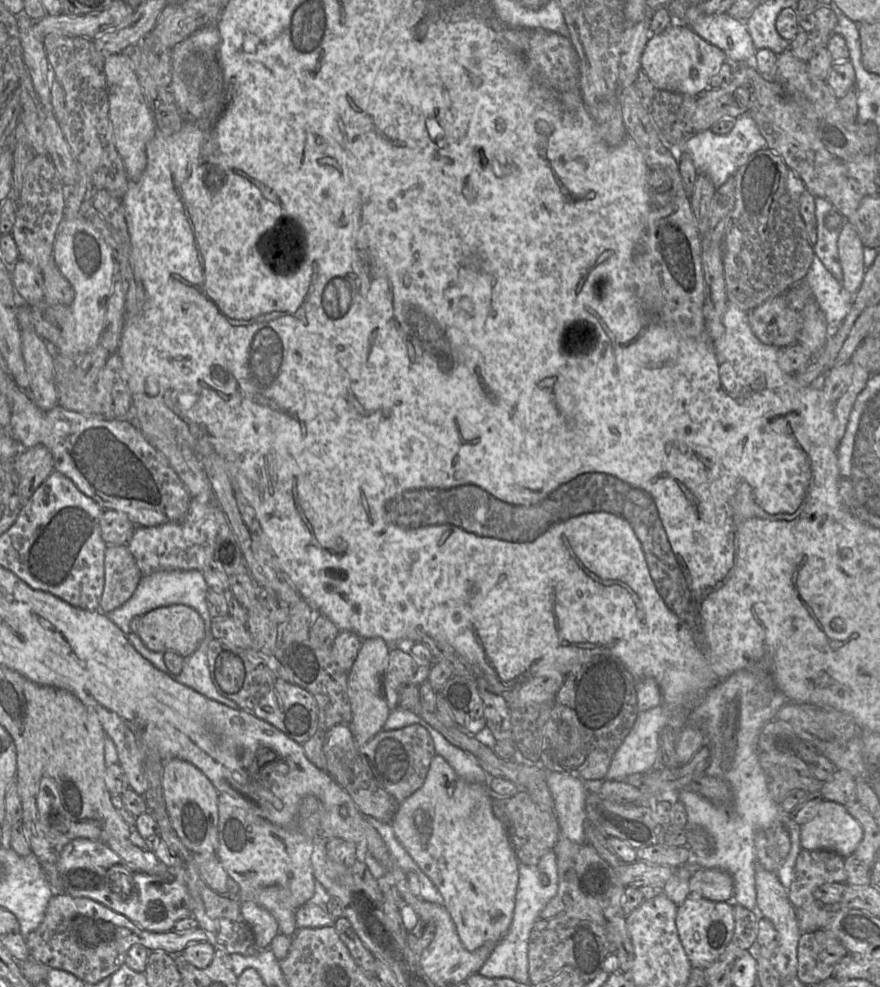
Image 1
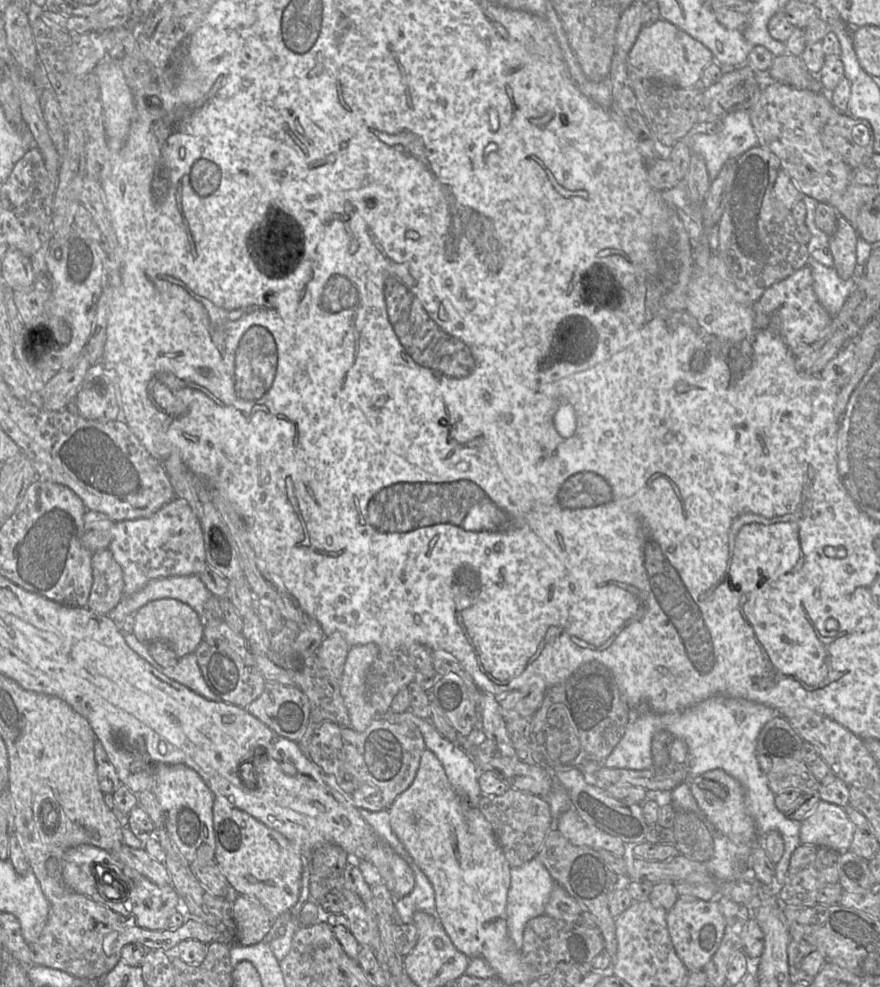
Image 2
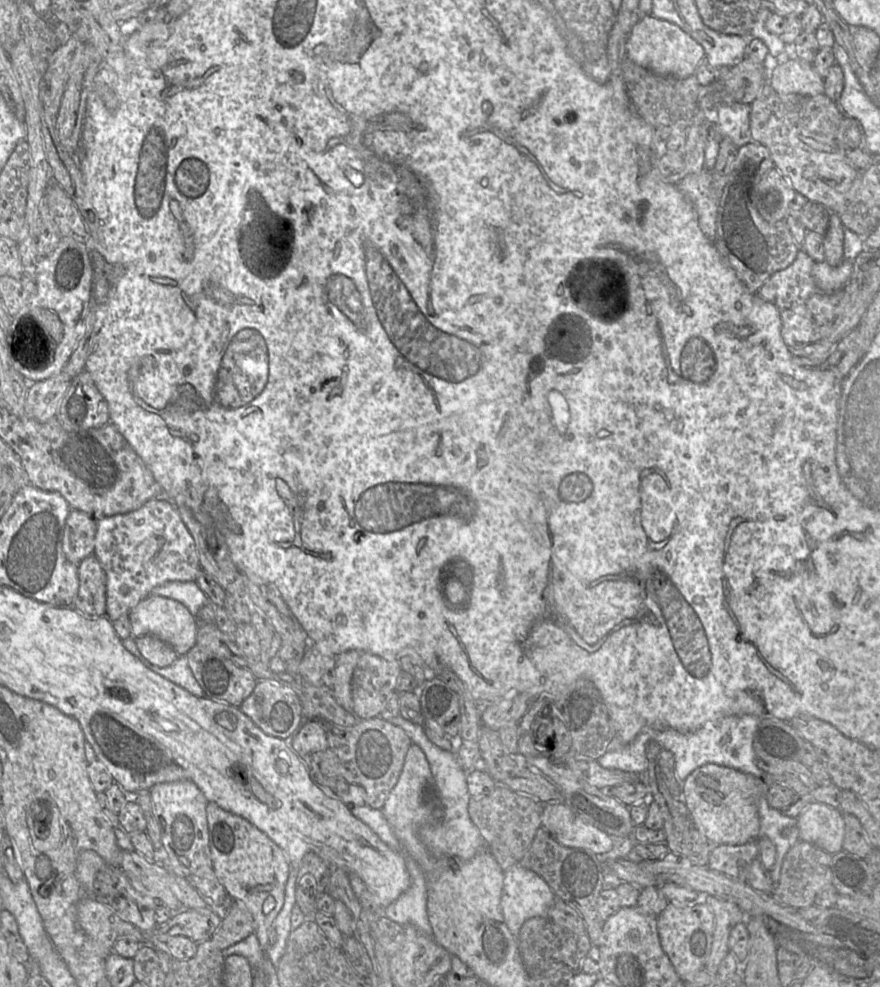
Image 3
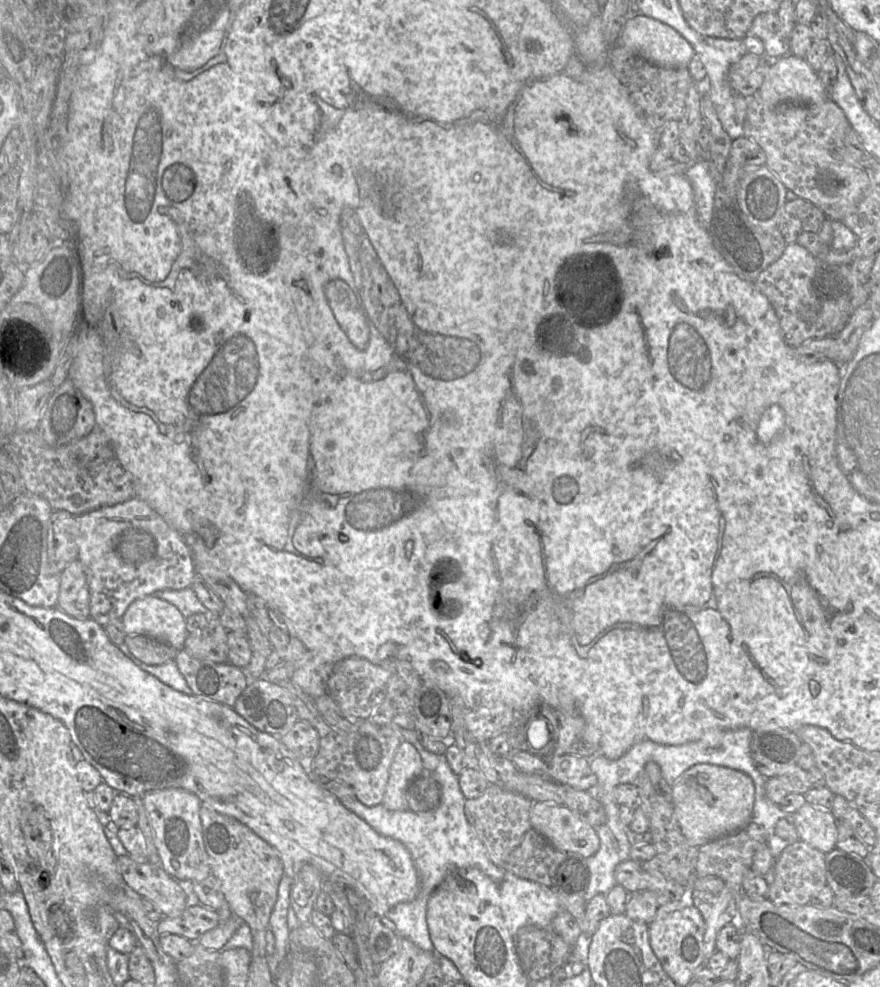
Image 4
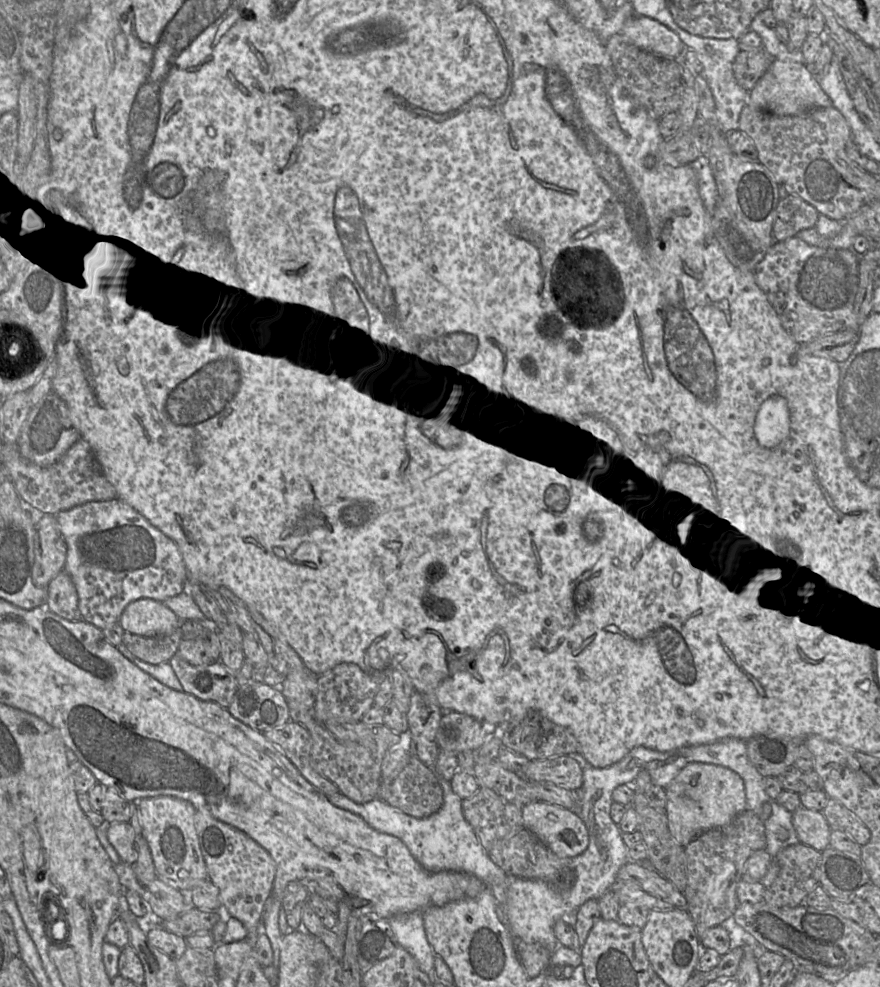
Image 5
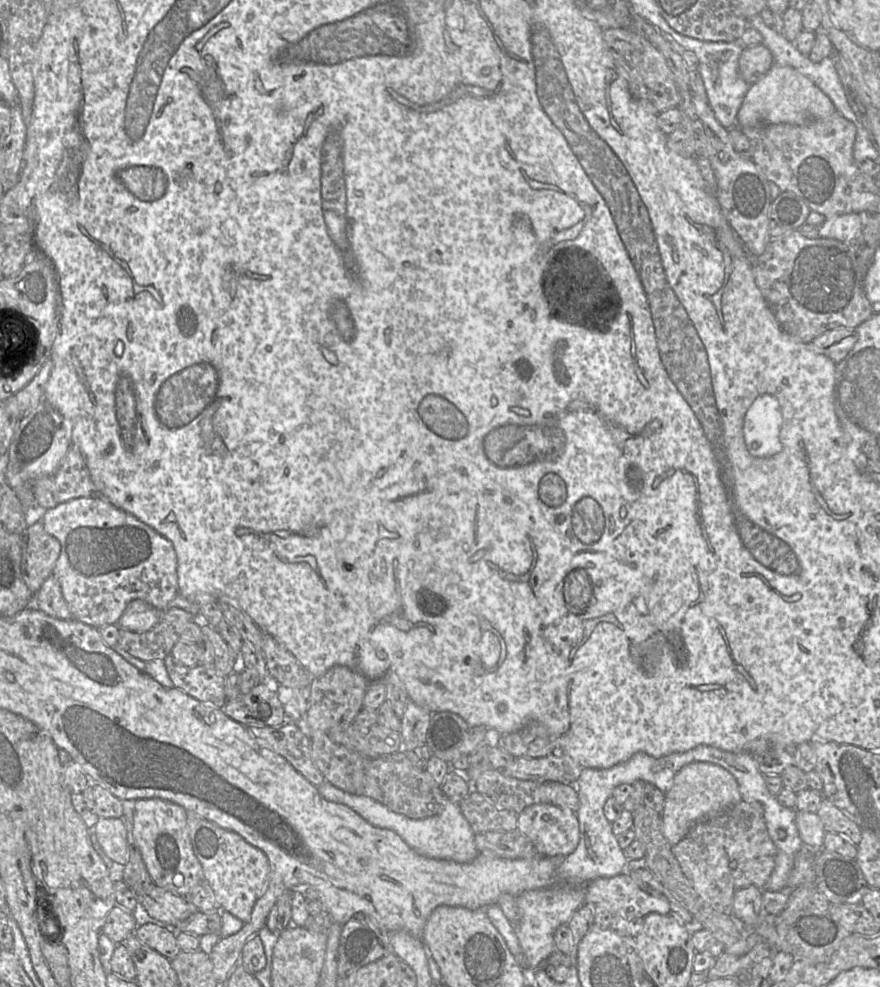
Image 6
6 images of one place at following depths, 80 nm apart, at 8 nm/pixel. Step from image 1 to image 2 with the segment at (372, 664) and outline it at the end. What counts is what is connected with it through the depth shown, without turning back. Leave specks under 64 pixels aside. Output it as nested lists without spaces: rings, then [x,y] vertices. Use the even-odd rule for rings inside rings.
[[[373,643],[352,646],[341,677],[341,696],[350,717],[350,728],[357,732],[367,729],[380,716],[366,697],[369,668],[381,650]]]

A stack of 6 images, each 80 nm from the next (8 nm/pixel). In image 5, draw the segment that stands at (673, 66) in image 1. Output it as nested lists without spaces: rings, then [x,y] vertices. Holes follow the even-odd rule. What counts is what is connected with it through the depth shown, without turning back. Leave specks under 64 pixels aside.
[[[634,14],[620,33],[637,47],[663,58],[680,60],[689,49],[674,31],[646,16]]]

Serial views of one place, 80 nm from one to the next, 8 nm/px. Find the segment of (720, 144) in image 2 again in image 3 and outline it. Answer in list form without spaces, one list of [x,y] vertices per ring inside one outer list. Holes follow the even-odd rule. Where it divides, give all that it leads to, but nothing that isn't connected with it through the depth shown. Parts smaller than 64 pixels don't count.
[[[720,105],[712,114],[717,125],[715,134],[712,135],[705,146],[707,170],[712,169],[715,165],[721,139],[727,139],[738,147],[753,141],[750,132],[750,105]]]

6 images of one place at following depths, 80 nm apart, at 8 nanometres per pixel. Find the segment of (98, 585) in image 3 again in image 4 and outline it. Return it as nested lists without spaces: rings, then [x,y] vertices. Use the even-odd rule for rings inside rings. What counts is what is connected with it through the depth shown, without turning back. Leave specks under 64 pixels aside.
[[[78,560],[61,573],[57,607],[78,619],[89,617],[90,593],[83,565]]]

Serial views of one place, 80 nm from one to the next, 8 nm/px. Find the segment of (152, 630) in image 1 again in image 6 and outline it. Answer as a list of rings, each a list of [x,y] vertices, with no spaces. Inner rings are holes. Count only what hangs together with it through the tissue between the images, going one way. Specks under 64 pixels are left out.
[[[134,600],[128,604],[117,625],[134,632],[147,632],[157,625],[162,612],[143,600]]]

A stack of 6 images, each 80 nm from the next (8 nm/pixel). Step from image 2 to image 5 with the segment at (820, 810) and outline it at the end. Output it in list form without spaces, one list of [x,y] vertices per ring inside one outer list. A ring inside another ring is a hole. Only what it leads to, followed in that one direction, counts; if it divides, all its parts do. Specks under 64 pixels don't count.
[[[800,806],[793,812],[799,841],[822,852],[829,847],[832,829],[822,812]]]

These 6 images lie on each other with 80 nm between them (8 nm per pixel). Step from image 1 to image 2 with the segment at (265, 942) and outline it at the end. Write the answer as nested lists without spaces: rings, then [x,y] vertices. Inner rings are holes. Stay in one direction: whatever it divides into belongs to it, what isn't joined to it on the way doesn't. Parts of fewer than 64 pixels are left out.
[[[240,895],[233,905],[236,944],[251,946],[264,941],[272,927],[268,911],[255,899]]]

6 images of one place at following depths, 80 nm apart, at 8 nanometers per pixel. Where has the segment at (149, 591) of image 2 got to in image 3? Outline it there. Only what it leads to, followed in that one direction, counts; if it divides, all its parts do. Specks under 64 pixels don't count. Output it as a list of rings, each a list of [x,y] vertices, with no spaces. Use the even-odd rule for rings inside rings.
[[[172,581],[154,588],[149,596],[166,597],[182,603],[195,616],[208,598],[196,581]]]

